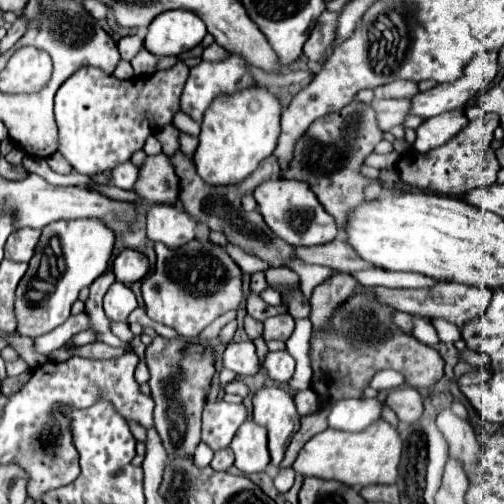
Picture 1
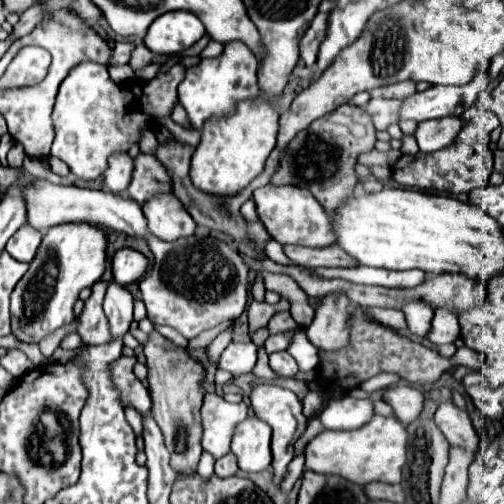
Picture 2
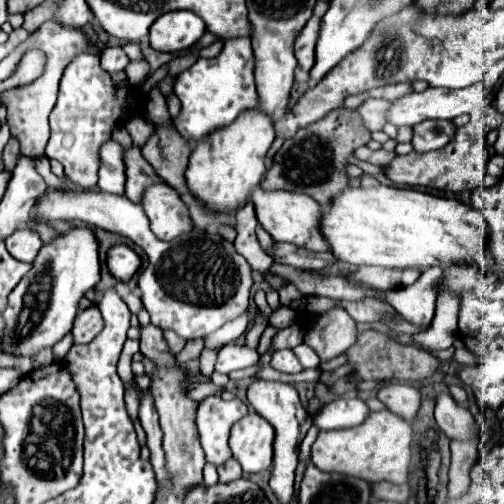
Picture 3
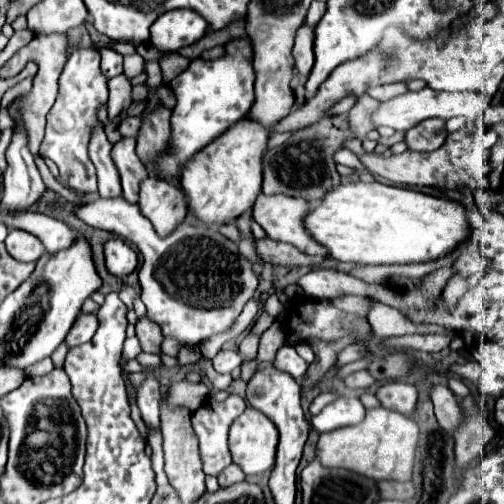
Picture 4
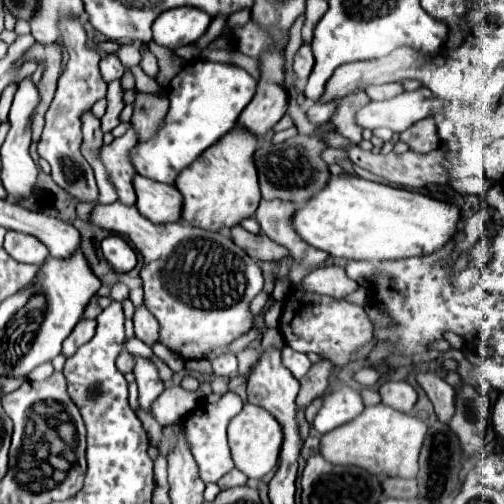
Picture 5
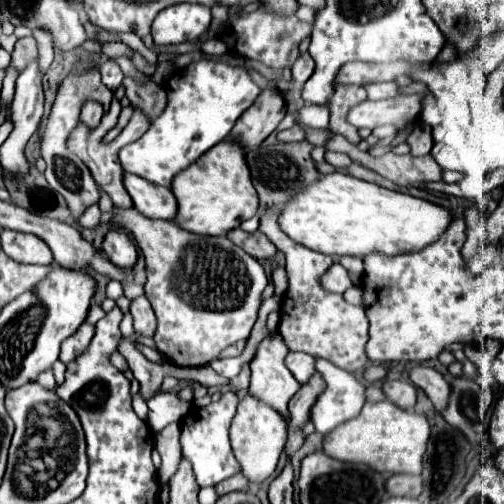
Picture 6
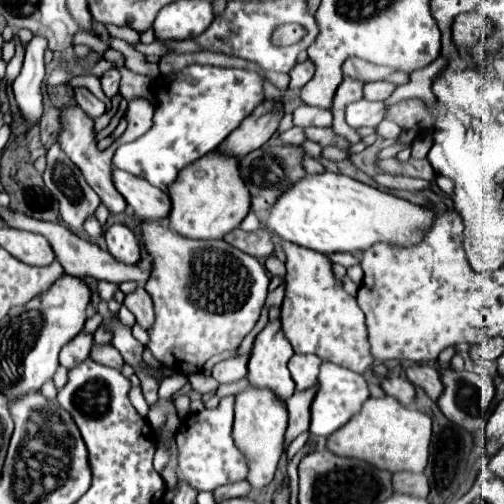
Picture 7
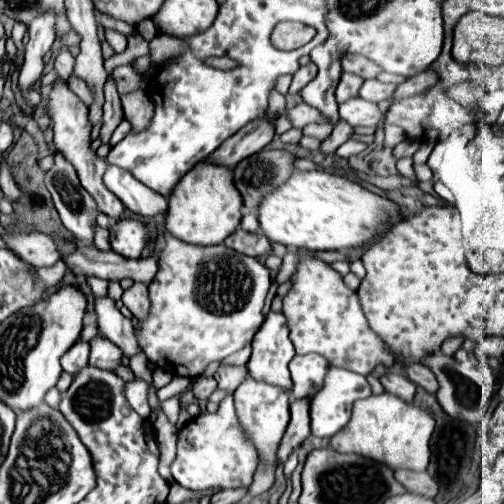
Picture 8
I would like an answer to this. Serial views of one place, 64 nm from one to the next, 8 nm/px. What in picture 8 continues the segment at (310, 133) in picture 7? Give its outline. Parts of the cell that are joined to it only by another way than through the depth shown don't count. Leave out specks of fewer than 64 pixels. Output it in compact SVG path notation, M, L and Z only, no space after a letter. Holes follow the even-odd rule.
M326 122L324 124L308 124L304 128L304 134L306 136L314 136L318 140L326 140L330 136L330 132L332 132L332 126L328 126Z

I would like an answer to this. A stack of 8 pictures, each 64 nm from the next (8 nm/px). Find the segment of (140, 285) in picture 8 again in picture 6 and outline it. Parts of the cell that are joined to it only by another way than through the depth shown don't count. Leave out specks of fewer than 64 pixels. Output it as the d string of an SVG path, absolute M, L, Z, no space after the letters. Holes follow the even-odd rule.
M144 294L130 302L130 312L134 316L136 332L144 334L144 336L152 336L156 330L156 316L154 316L154 310Z

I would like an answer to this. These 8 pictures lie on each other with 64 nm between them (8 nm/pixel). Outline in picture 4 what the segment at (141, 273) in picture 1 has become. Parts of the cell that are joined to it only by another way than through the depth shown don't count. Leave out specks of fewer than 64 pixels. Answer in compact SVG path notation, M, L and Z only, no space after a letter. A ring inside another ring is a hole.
M112 238L104 244L104 254L106 254L106 268L110 274L126 278L136 266L138 266L138 256L136 252L120 238Z

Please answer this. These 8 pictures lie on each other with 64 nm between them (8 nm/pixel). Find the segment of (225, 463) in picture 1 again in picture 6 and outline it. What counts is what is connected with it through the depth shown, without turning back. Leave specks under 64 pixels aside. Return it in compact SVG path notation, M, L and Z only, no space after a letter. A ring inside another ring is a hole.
M236 474L236 476L216 484L216 494L218 496L224 496L228 492L246 492L246 490L248 490L248 480L242 474Z

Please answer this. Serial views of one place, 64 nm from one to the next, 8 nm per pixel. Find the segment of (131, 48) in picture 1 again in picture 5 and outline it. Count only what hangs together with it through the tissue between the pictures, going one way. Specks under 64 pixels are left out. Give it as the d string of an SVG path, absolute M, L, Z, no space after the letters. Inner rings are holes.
M108 54L100 60L100 72L102 72L102 78L106 82L112 82L112 80L120 80L122 74L124 74L124 66L120 64L120 60L114 56L114 54Z

